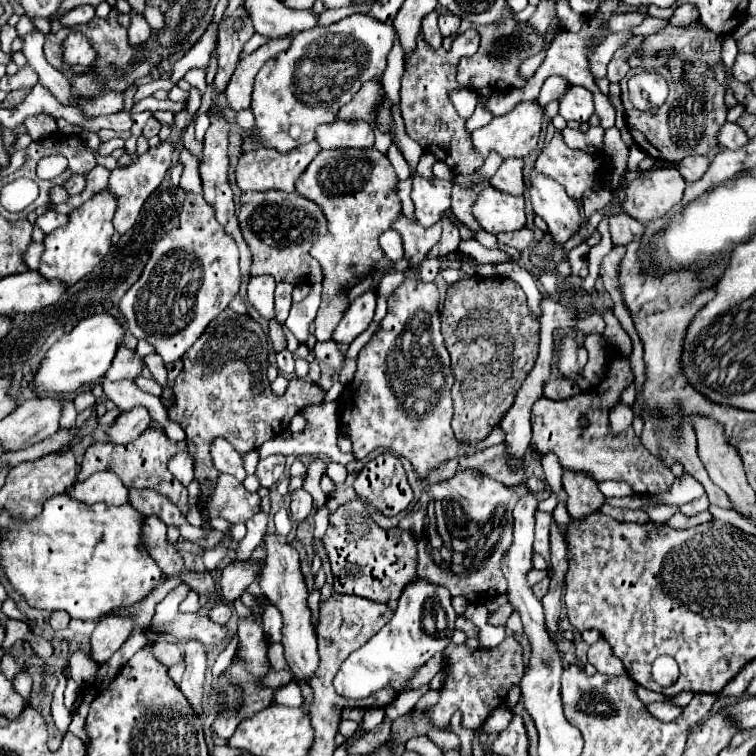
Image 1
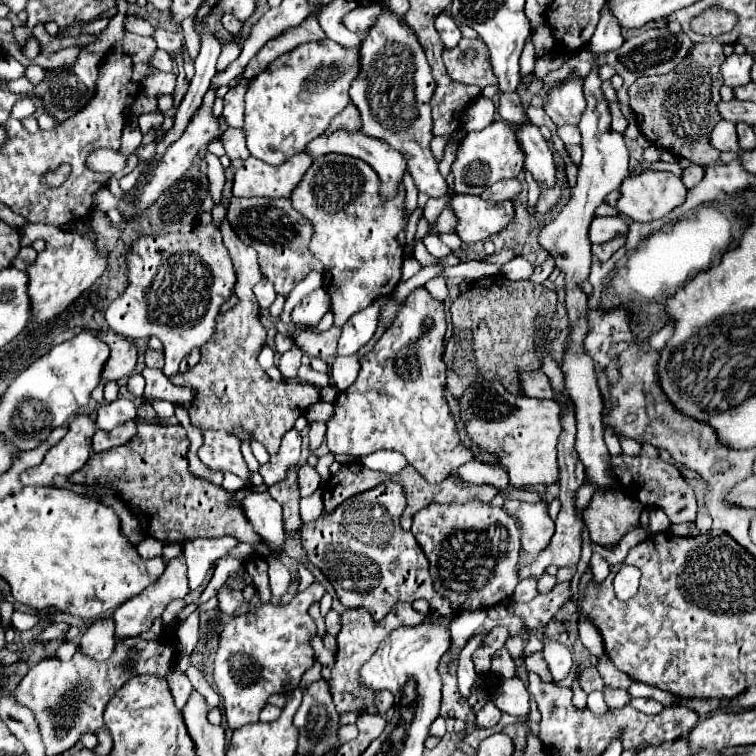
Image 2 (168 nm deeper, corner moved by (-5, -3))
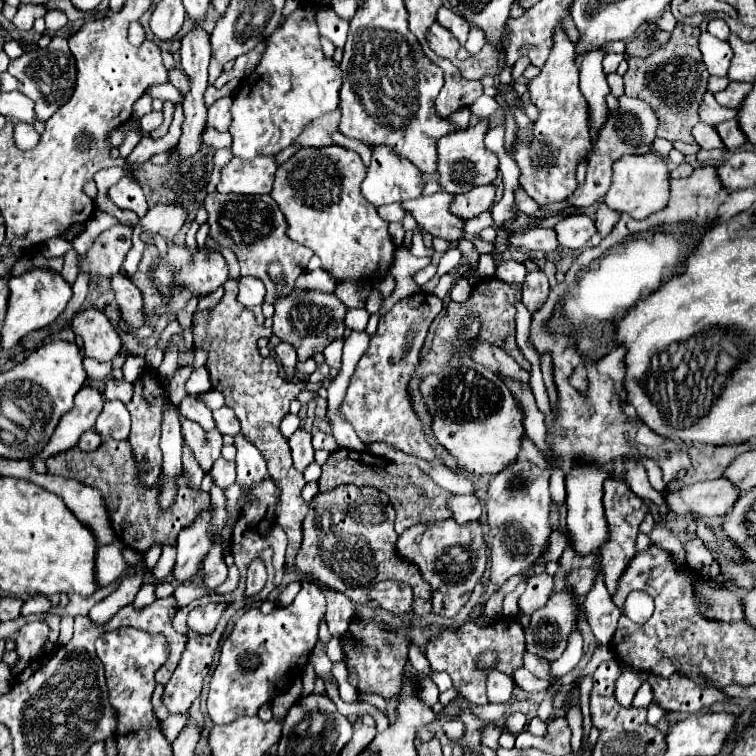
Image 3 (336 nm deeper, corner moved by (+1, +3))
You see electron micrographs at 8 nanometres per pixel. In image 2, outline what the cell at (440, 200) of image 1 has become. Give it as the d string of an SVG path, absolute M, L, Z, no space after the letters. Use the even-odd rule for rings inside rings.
M386 10L366 32L360 44L360 54L362 70L350 86L350 98L362 118L360 130L370 138L388 142L392 148L404 154L404 158L408 160L408 170L420 192L428 194L430 198L442 196L448 186L444 176L438 172L438 160L430 150L430 98L434 94L436 82L416 34L408 28L404 16Z

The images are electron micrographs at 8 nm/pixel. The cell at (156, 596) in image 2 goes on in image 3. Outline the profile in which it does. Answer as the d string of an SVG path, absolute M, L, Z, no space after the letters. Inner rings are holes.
M210 510L204 512L204 516L200 516L192 528L180 532L176 548L178 558L172 568L172 576L176 584L186 584L196 576L198 564L210 548Z

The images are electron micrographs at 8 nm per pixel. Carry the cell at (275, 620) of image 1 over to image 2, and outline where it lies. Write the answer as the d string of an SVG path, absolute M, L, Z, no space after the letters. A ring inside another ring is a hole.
M318 635L312 637L310 643L314 650L315 659L321 664L332 668L335 662L335 653L324 647L323 642Z

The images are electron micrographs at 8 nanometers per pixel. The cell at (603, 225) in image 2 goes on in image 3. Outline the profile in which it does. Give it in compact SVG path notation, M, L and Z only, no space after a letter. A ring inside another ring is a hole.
M574 214L562 220L560 224L556 224L556 232L562 246L582 248L596 234L596 226L594 220L588 218L586 214L578 214L578 216Z

